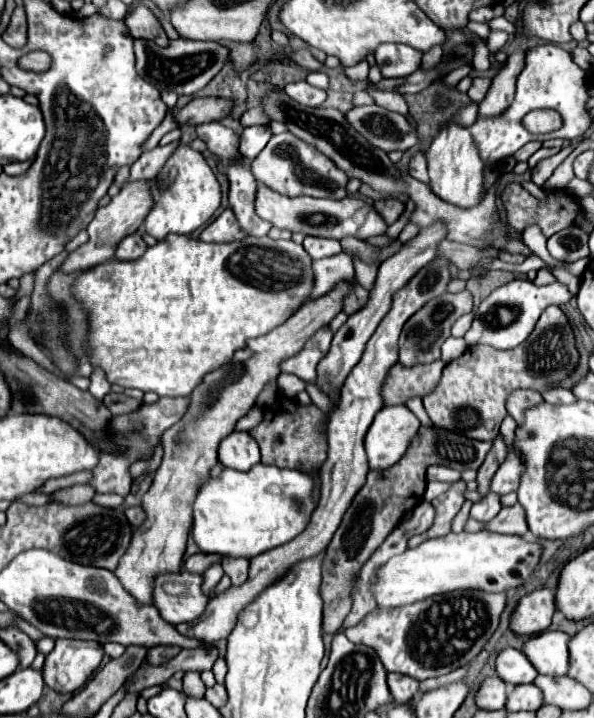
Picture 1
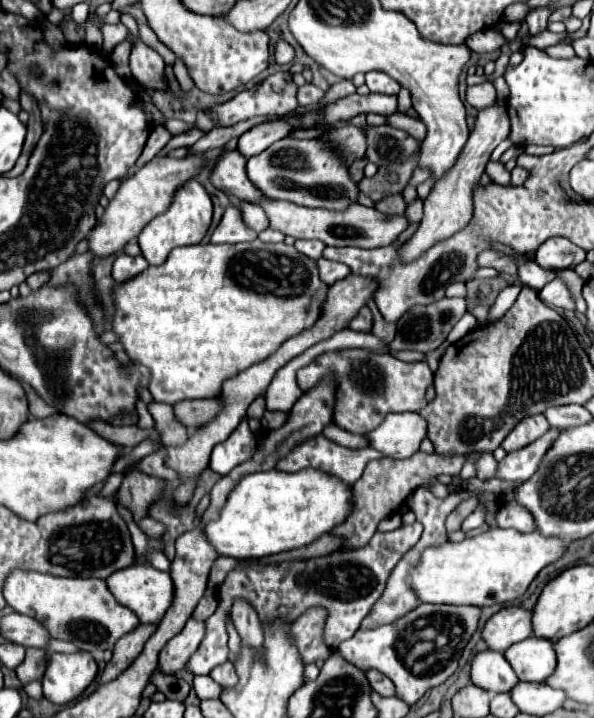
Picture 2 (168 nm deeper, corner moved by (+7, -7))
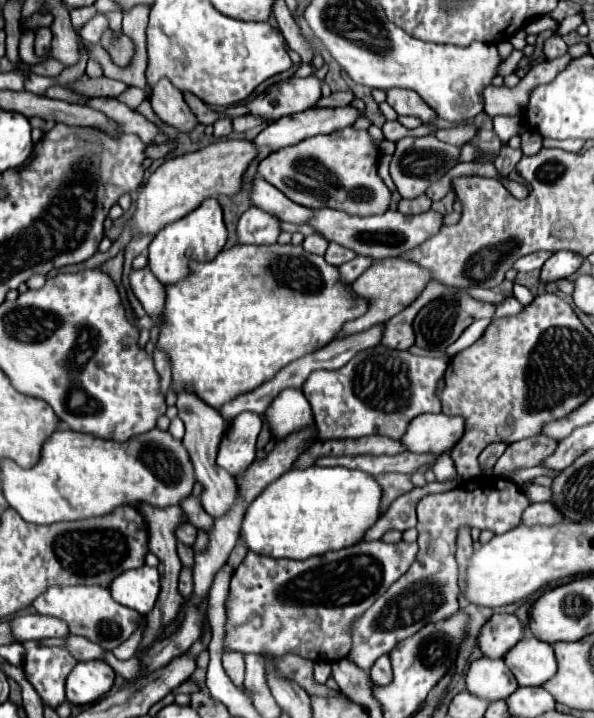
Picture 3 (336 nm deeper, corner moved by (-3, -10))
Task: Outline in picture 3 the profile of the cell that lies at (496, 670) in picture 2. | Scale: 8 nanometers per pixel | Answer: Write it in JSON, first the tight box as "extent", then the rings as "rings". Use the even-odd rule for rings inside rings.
{"extent":[466,657,518,701],"rings":[[[480,657],[470,665],[466,675],[466,689],[478,697],[498,701],[508,699],[518,689],[518,681],[508,671],[504,659]]]}

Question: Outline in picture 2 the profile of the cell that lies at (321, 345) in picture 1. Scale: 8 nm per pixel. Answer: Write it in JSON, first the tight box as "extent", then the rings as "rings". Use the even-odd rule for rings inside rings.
{"extent":[298,348,432,434],"rings":[[[354,348],[340,350],[340,354],[320,354],[314,362],[298,370],[298,386],[308,392],[328,374],[336,374],[336,410],[332,422],[352,434],[370,434],[390,412],[422,410],[426,406],[426,388],[432,384],[428,362],[408,364],[390,354]]]}

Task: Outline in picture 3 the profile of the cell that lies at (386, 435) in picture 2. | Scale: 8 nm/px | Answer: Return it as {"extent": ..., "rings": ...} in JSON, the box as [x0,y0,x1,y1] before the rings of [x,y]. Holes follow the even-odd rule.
{"extent":[402,415,464,453],"rings":[[[418,415],[402,435],[402,445],[412,453],[444,453],[464,433],[464,419],[450,415]]]}

